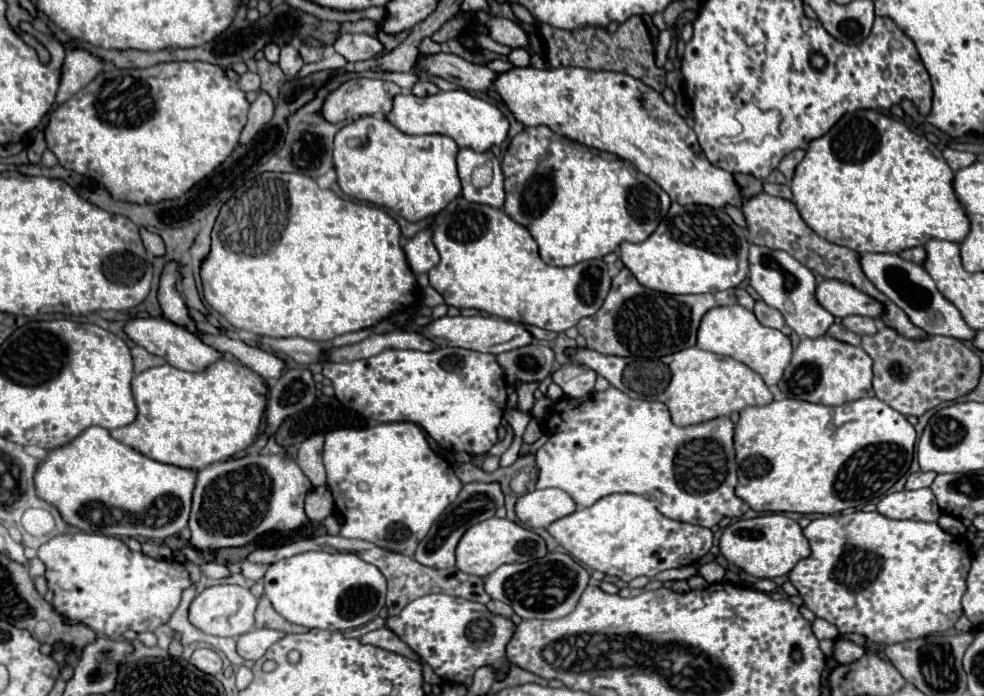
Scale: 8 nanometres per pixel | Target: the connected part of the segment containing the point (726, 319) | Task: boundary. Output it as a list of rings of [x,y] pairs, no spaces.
[[[728,305],[728,307],[714,307],[710,309],[698,327],[698,341],[696,345],[700,349],[718,353],[718,355],[728,355],[750,369],[754,369],[768,387],[776,385],[784,373],[784,369],[790,363],[792,357],[792,343],[790,337],[786,337],[782,331],[764,327],[758,323],[756,315],[750,309],[744,309],[742,305]]]

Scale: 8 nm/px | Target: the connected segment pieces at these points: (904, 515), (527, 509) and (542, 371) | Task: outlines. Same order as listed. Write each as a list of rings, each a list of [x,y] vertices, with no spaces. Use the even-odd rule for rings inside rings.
[[[930,489],[898,491],[886,495],[878,503],[878,511],[890,519],[916,519],[916,521],[938,521],[942,515],[936,505],[936,497]]]
[[[536,489],[516,501],[516,517],[530,529],[548,527],[552,521],[574,511],[576,503],[562,489]]]
[[[534,341],[526,347],[500,353],[498,363],[506,369],[506,377],[512,385],[516,381],[542,381],[552,373],[554,351]]]

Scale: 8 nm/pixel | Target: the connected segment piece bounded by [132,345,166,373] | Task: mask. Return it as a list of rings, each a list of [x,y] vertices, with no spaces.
[[[134,345],[132,347],[132,357],[134,357],[134,373],[142,373],[142,371],[146,371],[150,367],[156,367],[156,365],[164,365],[166,363],[162,357],[148,353],[140,345]]]

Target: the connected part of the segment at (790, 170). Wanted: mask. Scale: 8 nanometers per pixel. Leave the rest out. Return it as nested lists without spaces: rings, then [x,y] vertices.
[[[796,149],[796,151],[792,151],[792,153],[788,153],[782,161],[780,161],[780,165],[778,165],[778,169],[782,171],[782,175],[790,181],[792,179],[792,175],[794,175],[794,169],[796,169],[796,165],[802,161],[802,157],[804,157],[804,151],[802,149]]]

